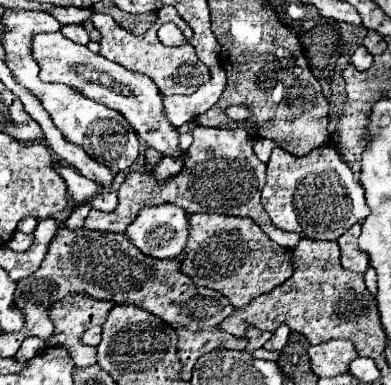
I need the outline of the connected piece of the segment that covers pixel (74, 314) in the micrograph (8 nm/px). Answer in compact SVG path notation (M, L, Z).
M68 295L68 297L60 299L60 301L56 301L54 305L50 305L50 309L48 309L50 319L54 323L54 335L50 337L48 345L50 347L64 347L78 367L88 367L88 365L96 363L96 349L82 345L82 341L80 341L82 333L92 325L104 323L110 309L116 305L112 301L100 301L100 305L94 305L94 303L96 301L92 297L88 297L88 295Z

